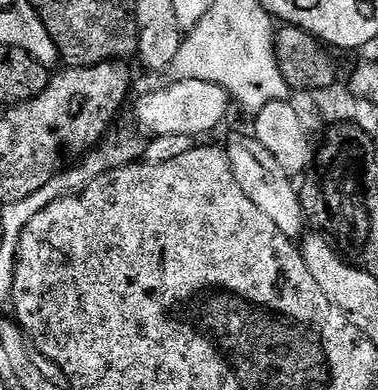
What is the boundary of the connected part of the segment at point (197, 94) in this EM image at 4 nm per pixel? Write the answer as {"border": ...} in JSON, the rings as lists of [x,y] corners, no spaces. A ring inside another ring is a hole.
{"border":[[[189,80],[170,83],[169,88],[149,92],[137,104],[137,124],[150,137],[183,134],[200,138],[204,132],[213,132],[225,120],[231,97],[223,86],[211,82]],[[145,131],[145,132],[144,132]]]}

